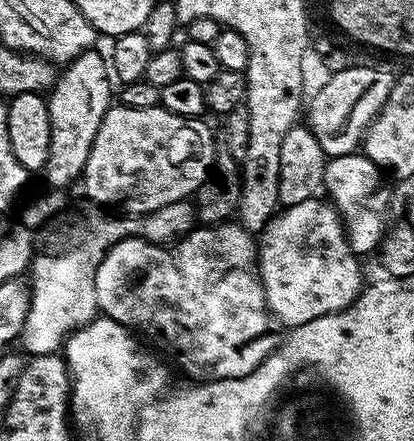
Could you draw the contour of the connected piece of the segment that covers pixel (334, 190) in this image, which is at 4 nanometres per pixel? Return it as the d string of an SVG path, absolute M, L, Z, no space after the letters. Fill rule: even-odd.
M363 153L333 155L325 162L323 194L344 220L348 243L357 256L365 257L371 251L373 254L384 242L386 224L390 219L390 183L388 187L387 181L385 172Z

